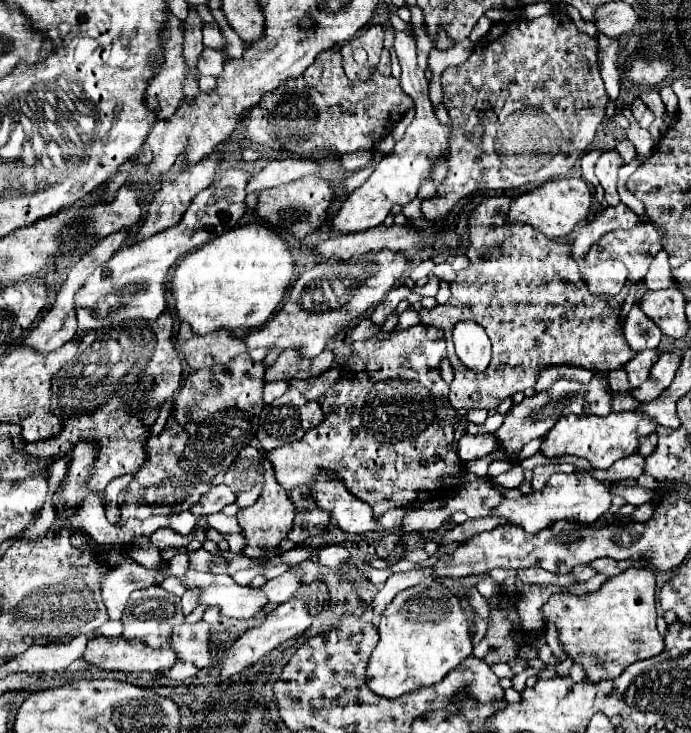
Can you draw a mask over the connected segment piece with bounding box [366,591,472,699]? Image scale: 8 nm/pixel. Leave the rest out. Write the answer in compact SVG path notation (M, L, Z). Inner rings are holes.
M402 591L382 613L378 631L380 641L370 655L366 679L368 687L384 697L400 697L402 693L420 687L434 685L446 677L460 661L472 655L472 633L468 613L458 609L456 615L442 621L416 621L406 613L406 591Z

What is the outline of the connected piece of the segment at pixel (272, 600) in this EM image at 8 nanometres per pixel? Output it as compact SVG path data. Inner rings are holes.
M288 571L284 575L280 575L278 579L270 579L264 583L264 593L268 595L268 603L270 605L282 605L288 599L292 599L294 591L300 585L300 573Z

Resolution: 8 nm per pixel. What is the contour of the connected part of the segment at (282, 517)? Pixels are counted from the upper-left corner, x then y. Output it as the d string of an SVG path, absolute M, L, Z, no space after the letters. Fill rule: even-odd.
M266 471L264 473L264 489L258 497L258 501L250 507L244 507L238 511L238 525L242 527L242 537L246 539L246 547L242 549L240 555L248 559L264 559L276 553L280 539L286 535L286 531L292 527L294 519L294 505L290 499L286 499L286 491L274 481L274 473Z

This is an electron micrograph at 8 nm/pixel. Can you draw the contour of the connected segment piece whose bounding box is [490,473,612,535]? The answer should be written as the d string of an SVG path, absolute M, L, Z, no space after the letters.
M556 473L544 489L522 495L520 499L504 499L496 509L492 509L492 517L504 517L508 523L514 523L522 527L530 535L538 535L540 531L552 527L556 521L566 519L580 525L592 525L598 517L602 517L610 509L612 495L608 487L592 477L576 477L576 475L564 475Z

